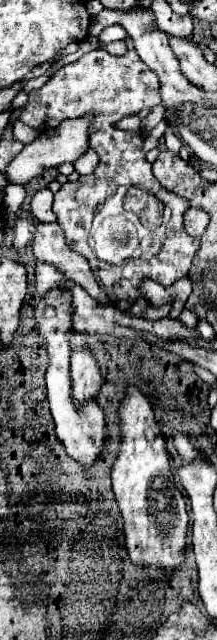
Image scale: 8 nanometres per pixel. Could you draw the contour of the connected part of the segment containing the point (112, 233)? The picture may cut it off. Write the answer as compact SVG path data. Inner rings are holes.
M135 49L127 51L121 57L113 57L105 51L91 51L91 53L85 53L79 61L59 69L41 89L31 91L29 101L25 103L25 107L19 115L19 121L23 121L25 125L29 125L33 129L41 129L41 131L57 129L61 125L61 121L65 121L65 119L93 115L93 121L89 125L89 147L93 147L93 151L99 155L99 165L95 167L95 171L91 175L81 177L79 183L61 185L61 189L55 193L53 213L57 215L57 223L63 229L69 247L75 253L83 255L89 261L89 265L93 267L93 271L115 271L117 275L121 273L121 281L115 281L113 285L101 283L101 287L105 287L105 291L113 291L113 287L117 287L117 283L119 283L119 287L121 287L119 295L111 295L115 307L119 311L127 311L137 299L145 299L149 307L143 317L149 321L167 317L171 311L171 305L173 305L173 297L169 297L165 305L153 307L153 303L139 291L139 285L145 279L151 279L155 283L161 283L163 287L169 287L169 283L175 283L177 279L187 277L193 257L201 245L200 239L191 237L183 229L183 215L185 215L185 209L189 209L187 201L175 193L169 193L153 177L151 163L147 161L145 151L143 151L143 141L145 141L143 133L115 129L115 123L119 119L127 117L129 109L155 107L159 103L161 103L161 95L157 91L157 75L139 59ZM129 267L133 267L133 279L127 279Z

